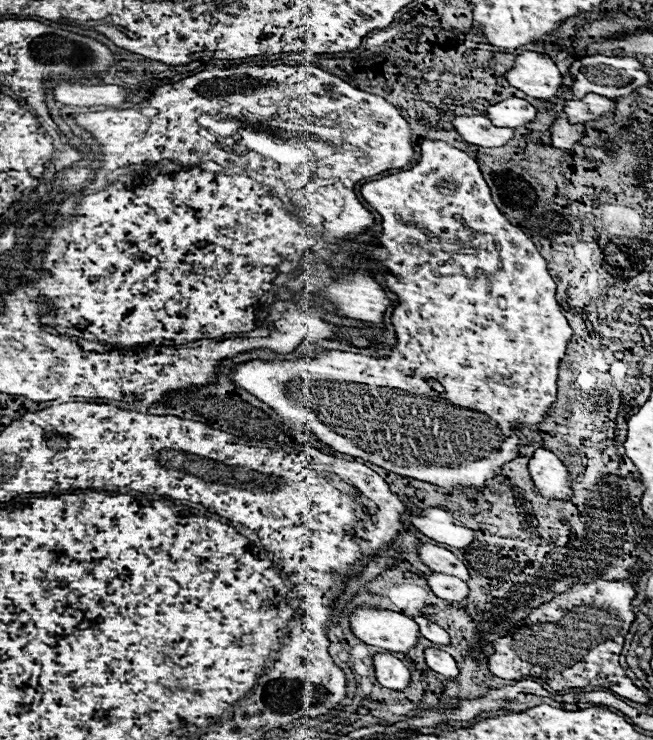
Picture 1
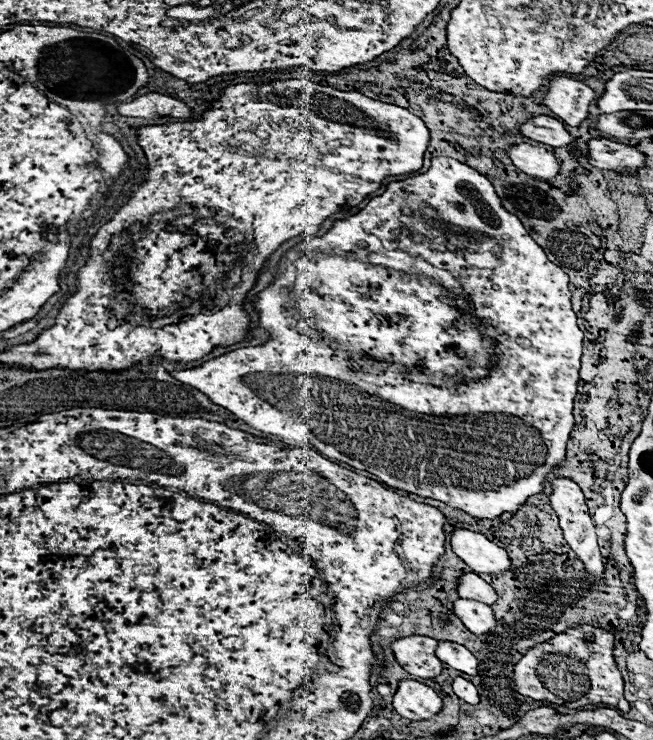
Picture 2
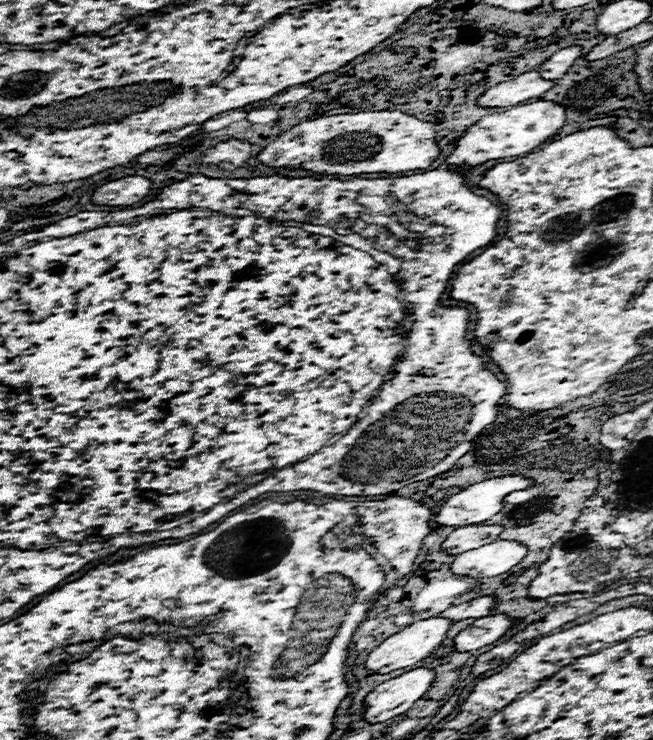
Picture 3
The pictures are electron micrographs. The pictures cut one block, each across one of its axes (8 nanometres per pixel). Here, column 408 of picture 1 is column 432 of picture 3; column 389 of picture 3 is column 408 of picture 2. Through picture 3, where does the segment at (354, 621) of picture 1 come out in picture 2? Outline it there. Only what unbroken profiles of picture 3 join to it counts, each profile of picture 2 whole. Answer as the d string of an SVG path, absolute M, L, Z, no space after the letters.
M408 636L392 642L392 650L406 672L416 678L434 680L442 672L442 662L436 658L436 644L428 636Z

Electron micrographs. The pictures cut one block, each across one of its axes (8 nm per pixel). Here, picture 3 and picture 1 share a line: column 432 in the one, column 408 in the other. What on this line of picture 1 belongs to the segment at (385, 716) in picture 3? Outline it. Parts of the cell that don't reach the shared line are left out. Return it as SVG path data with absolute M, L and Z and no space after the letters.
M390 652L386 654L374 654L372 656L372 664L374 664L374 674L376 680L392 690L404 690L410 682L410 670L402 664L402 660L398 660L396 656L392 656Z

